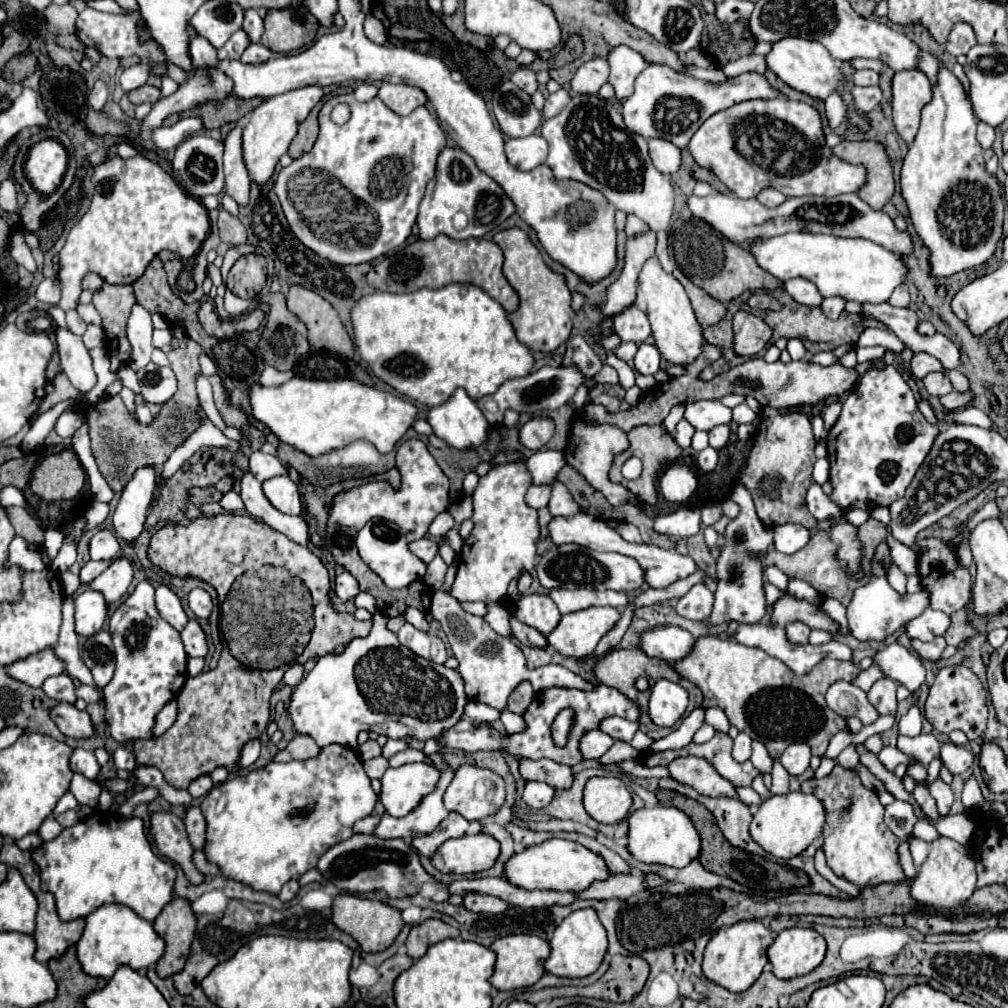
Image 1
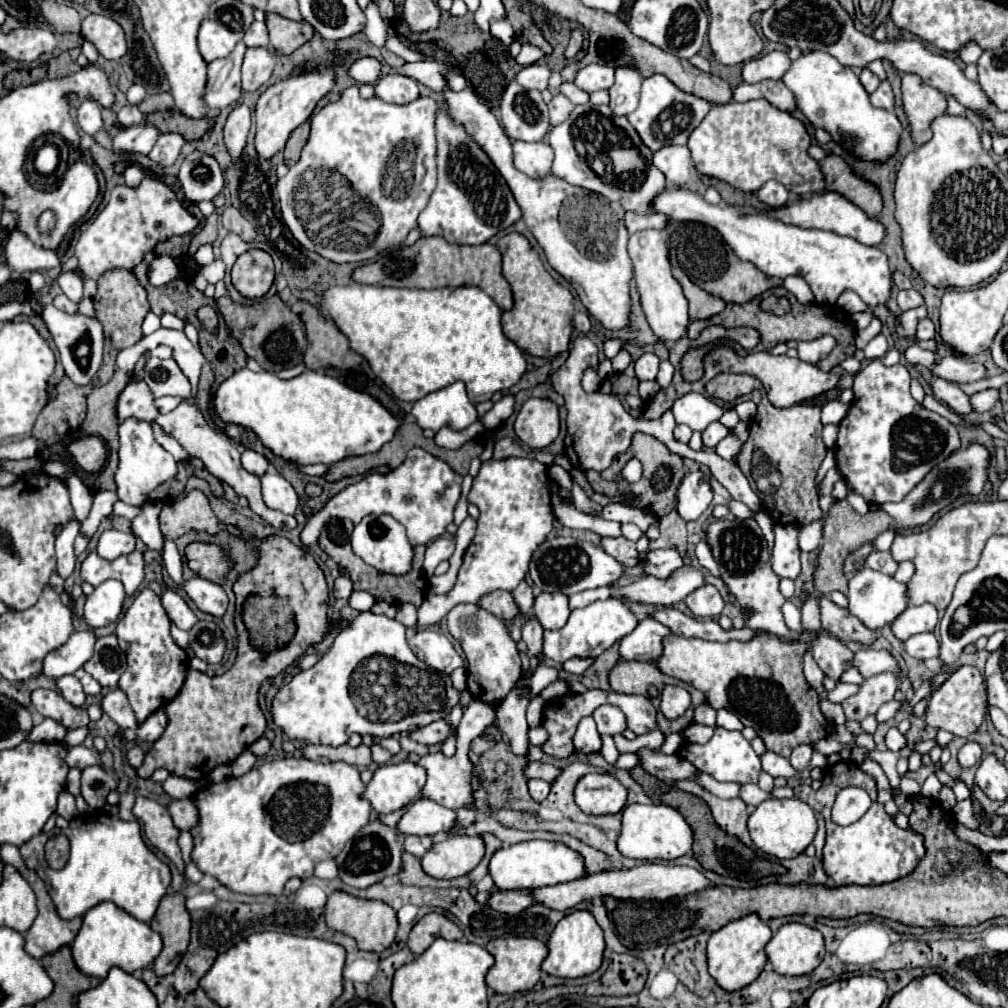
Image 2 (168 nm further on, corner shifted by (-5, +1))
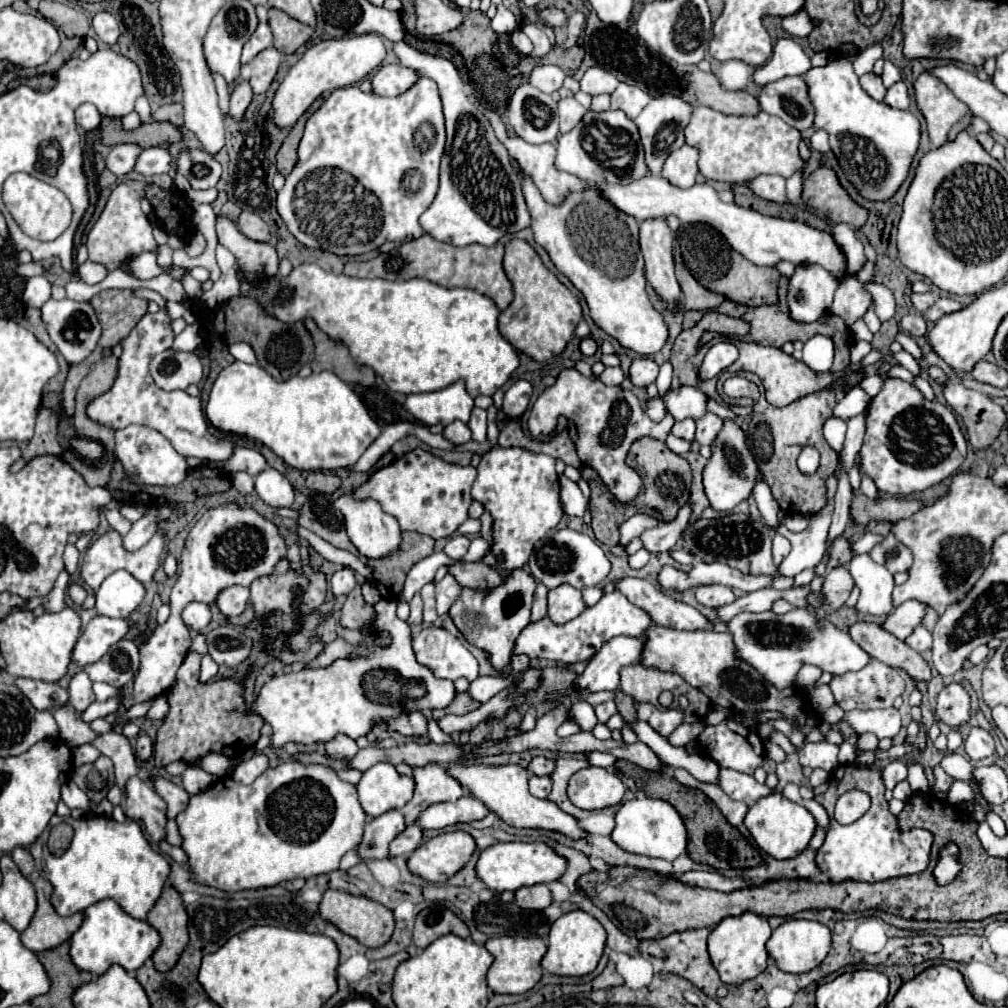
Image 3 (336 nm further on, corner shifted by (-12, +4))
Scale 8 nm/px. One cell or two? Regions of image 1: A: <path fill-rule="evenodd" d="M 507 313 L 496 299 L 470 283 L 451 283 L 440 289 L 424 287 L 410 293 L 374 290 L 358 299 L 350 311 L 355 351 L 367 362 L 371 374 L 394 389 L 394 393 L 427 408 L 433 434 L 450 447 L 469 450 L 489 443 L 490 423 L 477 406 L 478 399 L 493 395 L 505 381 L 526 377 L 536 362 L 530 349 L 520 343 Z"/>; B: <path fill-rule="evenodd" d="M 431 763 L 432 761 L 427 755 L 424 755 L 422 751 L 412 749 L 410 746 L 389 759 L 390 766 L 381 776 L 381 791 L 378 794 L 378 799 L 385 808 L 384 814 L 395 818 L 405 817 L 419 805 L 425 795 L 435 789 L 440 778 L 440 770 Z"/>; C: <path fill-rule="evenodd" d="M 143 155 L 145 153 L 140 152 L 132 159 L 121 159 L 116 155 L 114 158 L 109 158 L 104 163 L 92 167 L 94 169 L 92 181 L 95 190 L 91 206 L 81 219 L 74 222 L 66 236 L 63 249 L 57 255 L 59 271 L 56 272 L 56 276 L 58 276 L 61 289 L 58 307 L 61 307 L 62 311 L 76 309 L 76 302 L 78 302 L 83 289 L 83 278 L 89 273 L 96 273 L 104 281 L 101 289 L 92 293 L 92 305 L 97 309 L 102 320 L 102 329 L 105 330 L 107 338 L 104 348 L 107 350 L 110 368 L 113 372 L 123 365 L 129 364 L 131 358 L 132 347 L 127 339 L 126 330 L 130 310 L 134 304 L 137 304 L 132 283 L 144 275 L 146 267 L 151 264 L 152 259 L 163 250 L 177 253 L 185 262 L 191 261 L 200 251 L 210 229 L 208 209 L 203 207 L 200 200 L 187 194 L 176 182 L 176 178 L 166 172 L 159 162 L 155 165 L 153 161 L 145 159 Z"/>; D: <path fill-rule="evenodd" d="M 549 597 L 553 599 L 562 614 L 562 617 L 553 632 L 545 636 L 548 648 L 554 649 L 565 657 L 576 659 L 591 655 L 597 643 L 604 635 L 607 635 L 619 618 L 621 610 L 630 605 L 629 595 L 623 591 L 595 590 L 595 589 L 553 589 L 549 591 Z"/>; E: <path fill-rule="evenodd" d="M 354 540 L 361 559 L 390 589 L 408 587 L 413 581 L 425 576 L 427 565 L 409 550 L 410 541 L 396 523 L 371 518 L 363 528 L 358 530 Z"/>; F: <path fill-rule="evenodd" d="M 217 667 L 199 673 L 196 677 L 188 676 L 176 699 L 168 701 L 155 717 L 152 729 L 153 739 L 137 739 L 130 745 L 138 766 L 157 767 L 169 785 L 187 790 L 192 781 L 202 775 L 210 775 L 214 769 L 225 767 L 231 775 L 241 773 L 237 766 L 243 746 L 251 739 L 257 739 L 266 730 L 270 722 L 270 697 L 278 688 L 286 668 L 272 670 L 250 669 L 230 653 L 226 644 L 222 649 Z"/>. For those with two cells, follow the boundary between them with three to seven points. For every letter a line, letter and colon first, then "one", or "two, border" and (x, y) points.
A: two, border (476, 401), (459, 386), (443, 402), (429, 408)
B: two, border (430, 764), (412, 761), (398, 766), (389, 766)
C: two, border (104, 282), (118, 284), (131, 284)
D: two, border (620, 610), (615, 606), (591, 605), (562, 614)
E: one
F: two, border (176, 699), (176, 717), (174, 721), (160, 735), (153, 739)

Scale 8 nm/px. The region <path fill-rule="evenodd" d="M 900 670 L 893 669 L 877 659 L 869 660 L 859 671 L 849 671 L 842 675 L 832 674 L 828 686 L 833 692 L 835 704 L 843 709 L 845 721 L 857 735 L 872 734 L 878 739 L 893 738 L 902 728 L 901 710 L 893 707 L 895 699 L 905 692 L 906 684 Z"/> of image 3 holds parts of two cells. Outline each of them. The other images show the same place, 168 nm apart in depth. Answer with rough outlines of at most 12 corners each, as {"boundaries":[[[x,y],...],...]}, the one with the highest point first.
{"boundaries":[[[877,659],[832,674],[844,712],[893,707],[905,692],[900,672]],[[901,710],[845,711],[857,735],[893,738],[902,728]]]}

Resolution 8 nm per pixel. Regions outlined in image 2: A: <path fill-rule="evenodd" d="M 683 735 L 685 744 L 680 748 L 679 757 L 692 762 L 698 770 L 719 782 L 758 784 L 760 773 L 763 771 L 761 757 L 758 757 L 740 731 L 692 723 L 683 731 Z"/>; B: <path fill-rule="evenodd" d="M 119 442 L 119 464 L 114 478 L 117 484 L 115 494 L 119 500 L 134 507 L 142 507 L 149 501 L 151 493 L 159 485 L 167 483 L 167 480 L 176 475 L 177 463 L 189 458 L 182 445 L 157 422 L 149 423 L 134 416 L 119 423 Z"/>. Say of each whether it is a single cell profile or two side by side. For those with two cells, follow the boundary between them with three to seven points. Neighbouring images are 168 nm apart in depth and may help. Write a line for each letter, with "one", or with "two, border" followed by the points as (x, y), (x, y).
A: two, border (715, 727), (710, 739), (705, 743), (685, 741)
B: two, border (150, 423), (154, 438), (177, 462)

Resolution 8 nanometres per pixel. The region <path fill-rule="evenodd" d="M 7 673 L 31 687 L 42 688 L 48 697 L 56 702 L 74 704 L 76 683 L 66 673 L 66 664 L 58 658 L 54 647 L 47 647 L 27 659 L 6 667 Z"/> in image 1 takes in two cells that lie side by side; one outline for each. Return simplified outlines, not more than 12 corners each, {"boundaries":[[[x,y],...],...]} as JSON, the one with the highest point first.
{"boundaries":[[[54,647],[6,667],[7,673],[31,687],[66,673]],[[67,673],[48,677],[42,689],[56,702],[74,704],[76,683]]]}

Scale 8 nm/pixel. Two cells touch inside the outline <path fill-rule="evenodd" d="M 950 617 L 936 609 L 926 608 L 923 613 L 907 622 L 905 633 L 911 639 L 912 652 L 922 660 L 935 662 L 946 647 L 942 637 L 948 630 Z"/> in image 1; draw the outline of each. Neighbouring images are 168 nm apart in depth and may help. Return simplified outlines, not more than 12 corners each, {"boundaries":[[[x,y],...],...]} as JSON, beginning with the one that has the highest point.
{"boundaries":[[[936,609],[907,622],[905,633],[933,641],[948,630],[950,617]],[[942,636],[933,641],[911,640],[912,652],[935,662],[946,647]]]}

